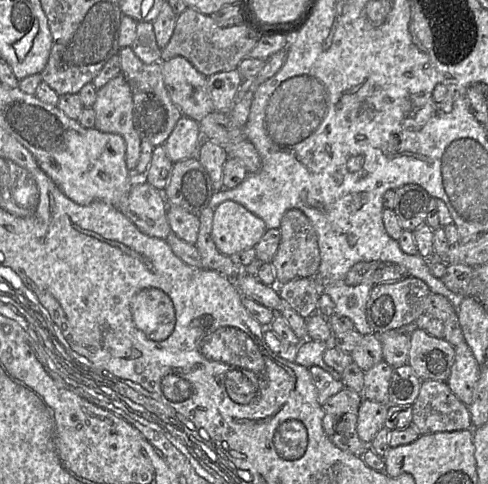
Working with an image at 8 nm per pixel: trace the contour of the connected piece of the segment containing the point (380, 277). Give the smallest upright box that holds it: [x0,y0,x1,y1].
[344,261,409,286]

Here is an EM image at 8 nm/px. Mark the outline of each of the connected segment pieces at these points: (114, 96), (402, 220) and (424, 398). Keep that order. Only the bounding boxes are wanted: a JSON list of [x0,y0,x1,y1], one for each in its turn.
[[92,73,141,173],[394,184,431,232],[411,380,472,435]]

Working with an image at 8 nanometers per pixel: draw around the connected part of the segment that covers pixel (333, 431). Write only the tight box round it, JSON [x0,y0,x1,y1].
[322,387,369,456]

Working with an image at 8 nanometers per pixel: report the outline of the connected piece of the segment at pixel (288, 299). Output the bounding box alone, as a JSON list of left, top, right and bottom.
[278,278,321,318]

